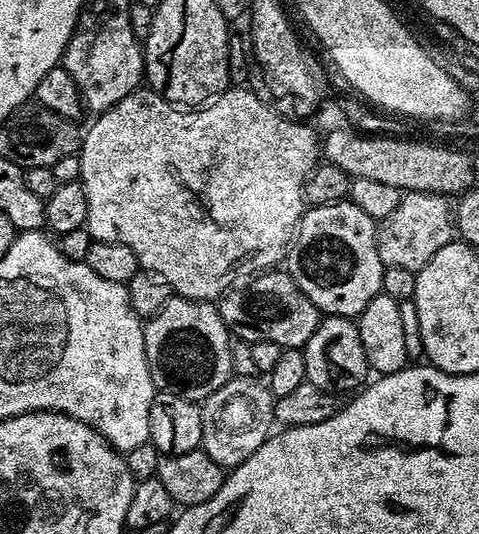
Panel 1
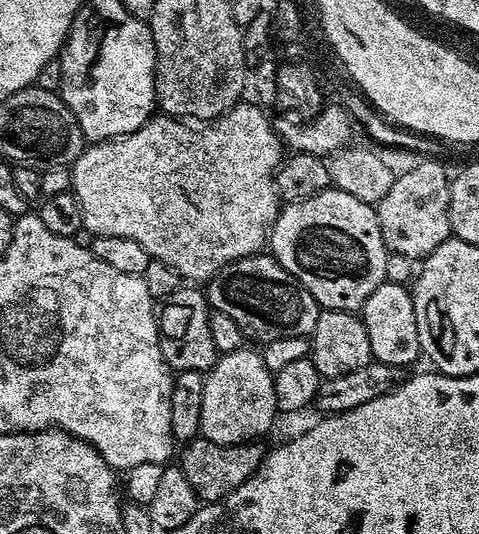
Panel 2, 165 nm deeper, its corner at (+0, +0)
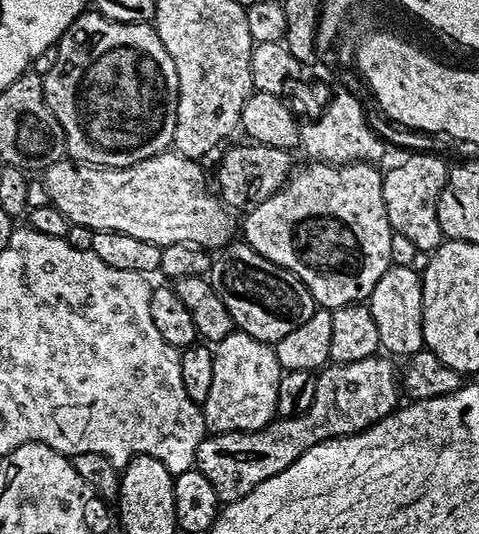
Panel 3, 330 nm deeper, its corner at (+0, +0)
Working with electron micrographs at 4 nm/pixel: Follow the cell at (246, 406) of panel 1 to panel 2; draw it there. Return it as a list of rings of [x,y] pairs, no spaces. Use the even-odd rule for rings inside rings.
[[[245,346],[225,352],[212,365],[204,378],[202,394],[202,422],[200,436],[219,444],[243,444],[260,438],[272,428],[278,417],[274,398],[274,373],[268,369],[259,351],[251,352]]]

